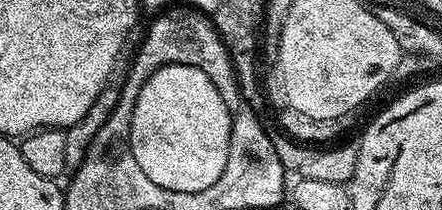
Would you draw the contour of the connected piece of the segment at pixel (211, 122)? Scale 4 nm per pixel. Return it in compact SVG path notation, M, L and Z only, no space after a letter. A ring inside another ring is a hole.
M184 64L168 66L168 96L162 100L162 110L148 110L148 126L134 126L138 129L138 159L136 164L144 168L144 176L162 188L172 192L200 192L219 179L228 161L231 107L224 104L224 96L216 92L216 84L200 72Z

